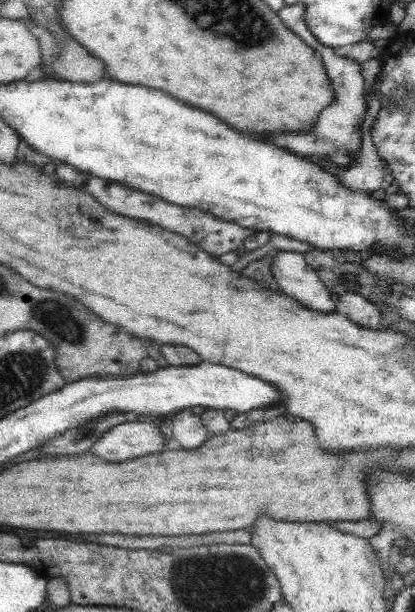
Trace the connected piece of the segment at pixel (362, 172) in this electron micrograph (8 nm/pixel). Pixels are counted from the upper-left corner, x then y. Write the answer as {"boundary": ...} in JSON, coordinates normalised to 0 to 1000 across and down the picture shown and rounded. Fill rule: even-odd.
{"boundary":[[[896,157],[884,167],[884,183],[870,204],[875,245],[841,278],[812,284],[824,302],[846,307],[846,312],[899,315],[920,306],[928,275],[894,227],[894,201],[908,193],[913,180],[916,167],[908,157]]]}

